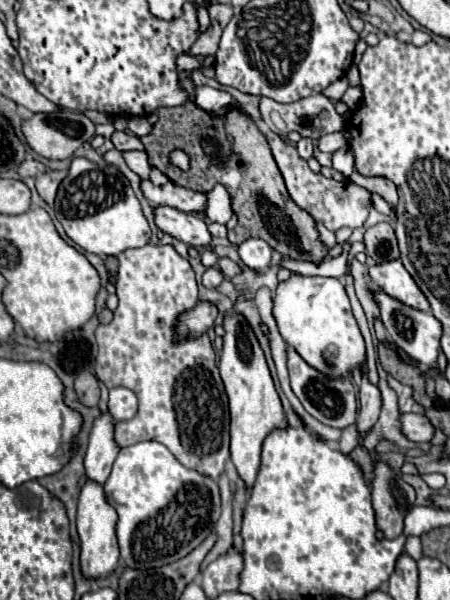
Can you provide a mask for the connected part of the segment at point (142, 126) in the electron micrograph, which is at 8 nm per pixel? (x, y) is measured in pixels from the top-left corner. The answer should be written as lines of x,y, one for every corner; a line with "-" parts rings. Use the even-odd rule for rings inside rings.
132,116
132,118
128,118
128,128
140,138
140,136
146,136
150,130
152,130
152,126
150,126
150,122
144,118
144,116

